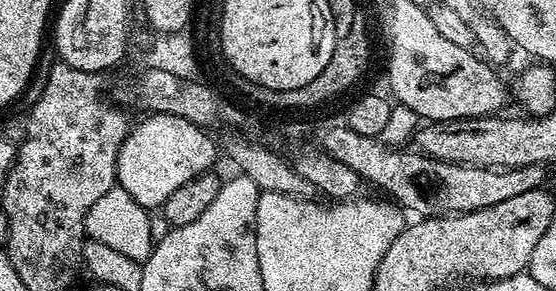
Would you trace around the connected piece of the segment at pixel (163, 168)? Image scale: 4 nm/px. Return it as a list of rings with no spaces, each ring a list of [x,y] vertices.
[[[149,113],[141,122],[130,128],[125,142],[121,145],[117,160],[117,185],[150,211],[164,206],[165,201],[183,183],[195,179],[200,173],[214,168],[213,160],[219,157],[219,149],[213,146],[202,126],[191,123],[179,115],[170,113]]]

